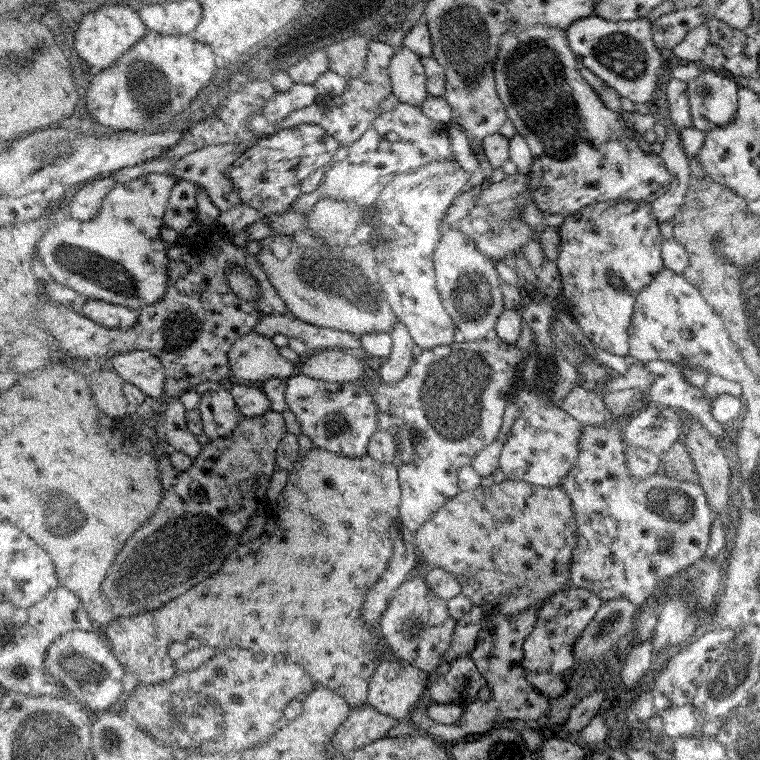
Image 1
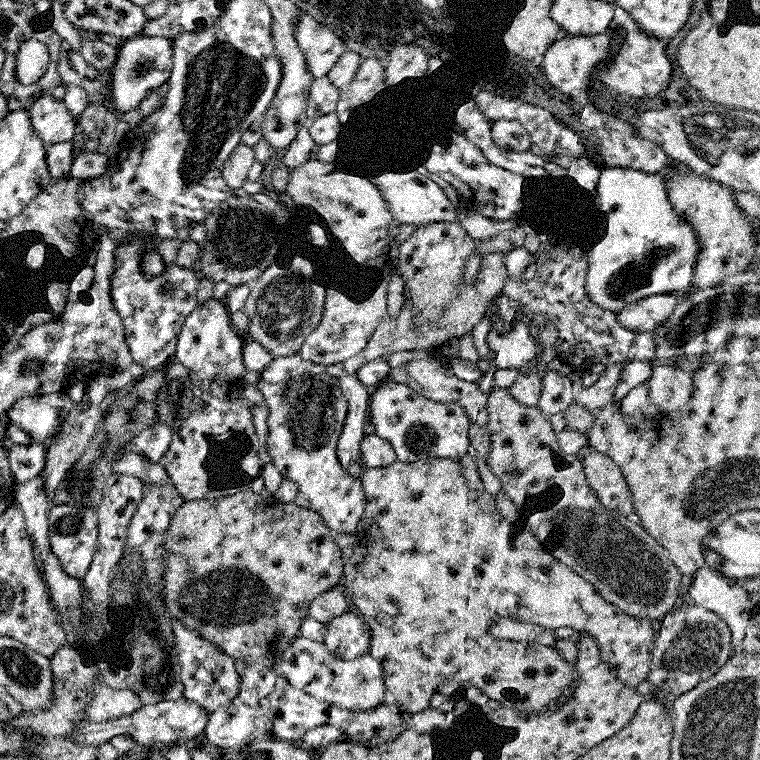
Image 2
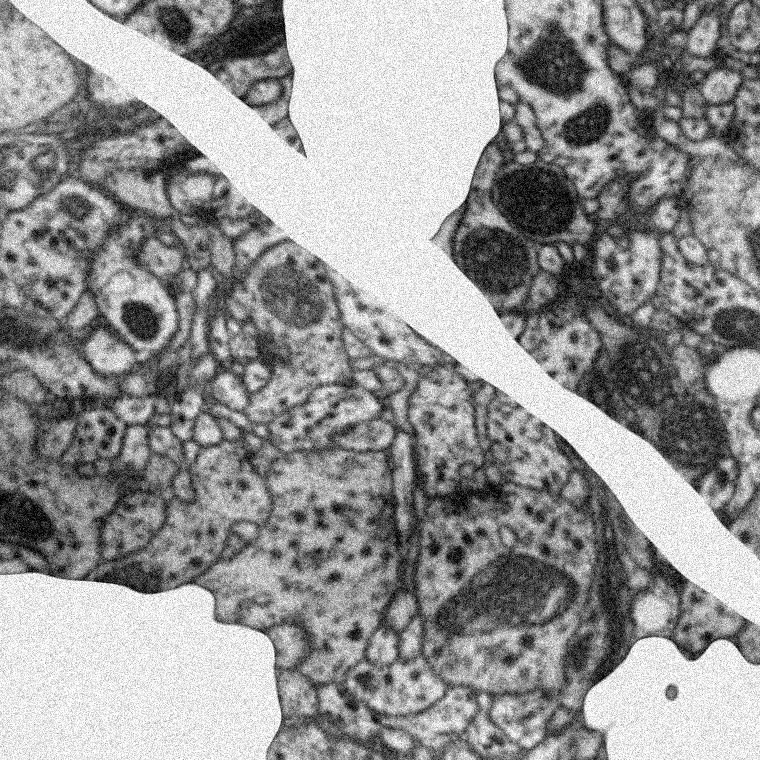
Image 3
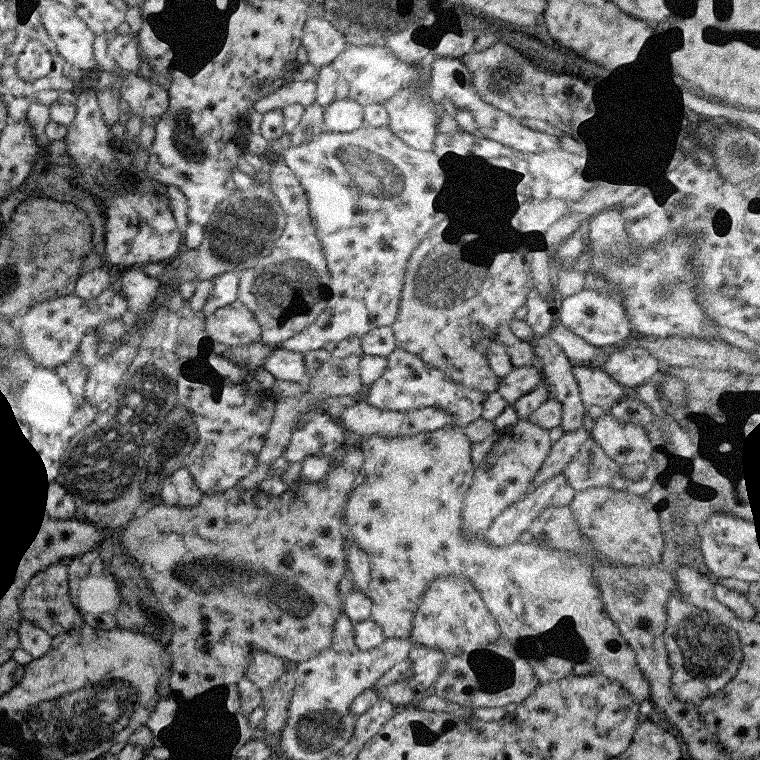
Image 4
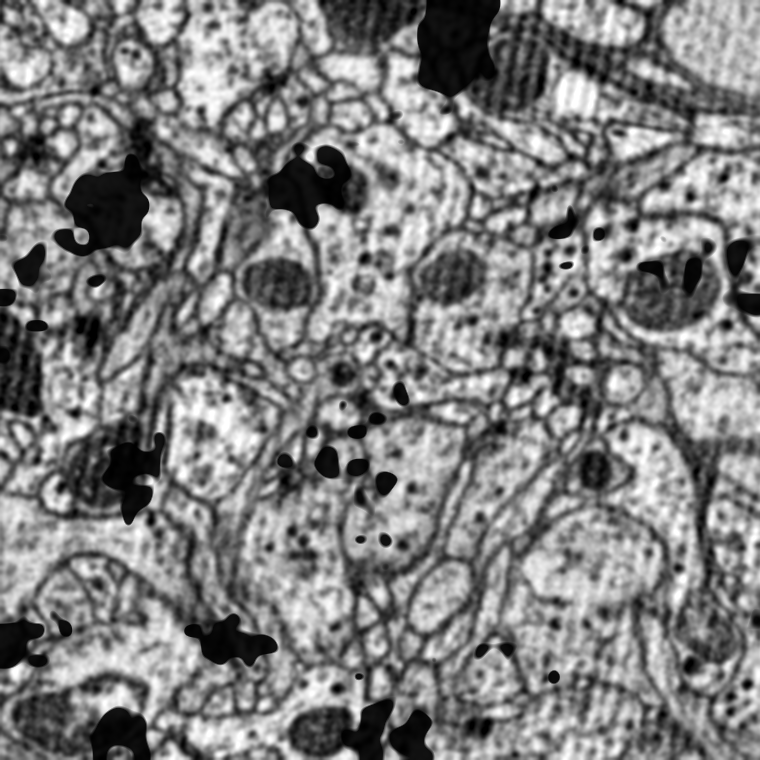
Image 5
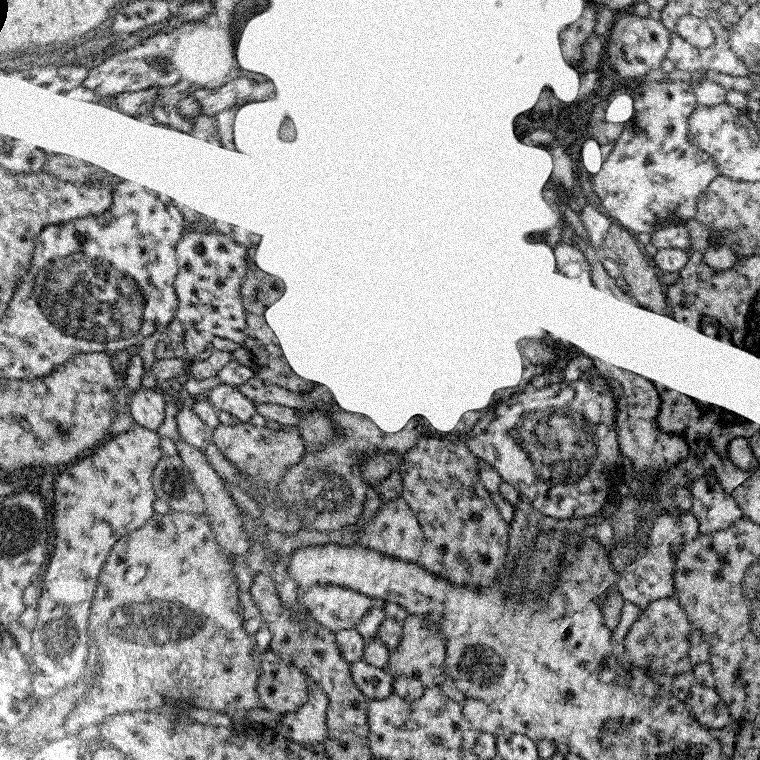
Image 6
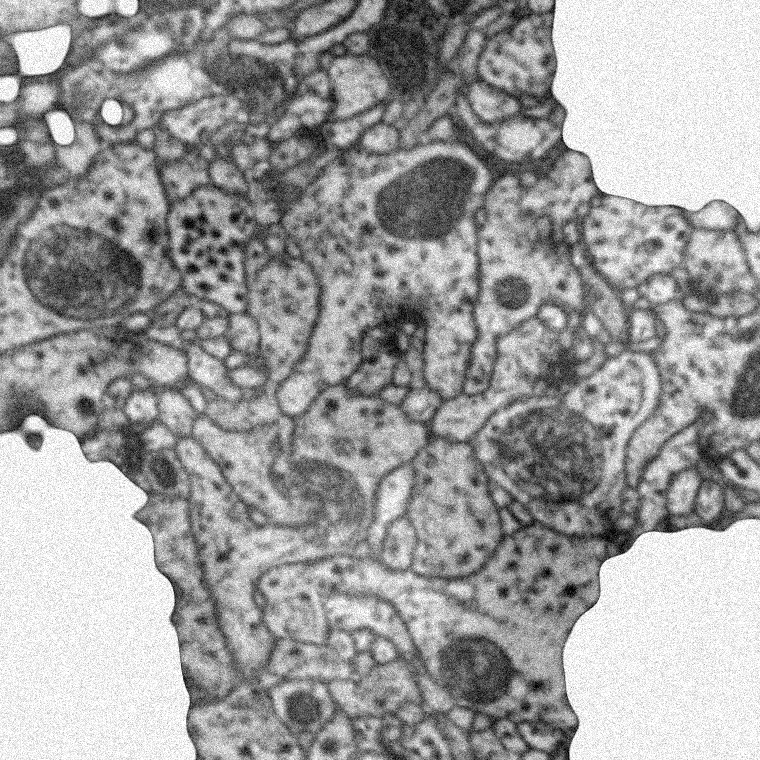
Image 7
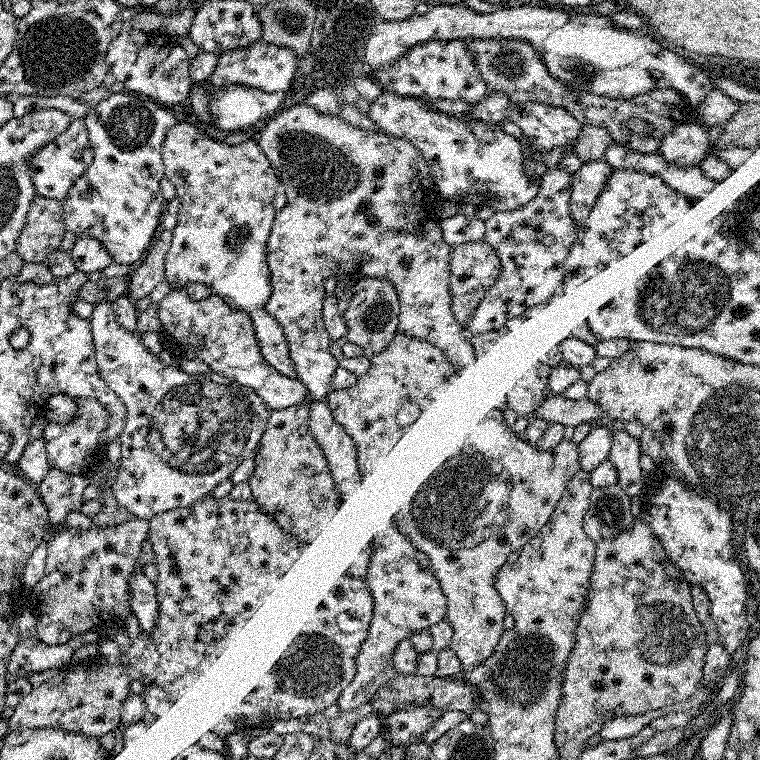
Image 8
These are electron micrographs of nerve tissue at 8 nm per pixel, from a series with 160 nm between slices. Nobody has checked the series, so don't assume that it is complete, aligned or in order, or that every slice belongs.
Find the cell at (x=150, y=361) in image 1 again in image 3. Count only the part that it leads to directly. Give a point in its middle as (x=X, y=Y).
(x=163, y=441)

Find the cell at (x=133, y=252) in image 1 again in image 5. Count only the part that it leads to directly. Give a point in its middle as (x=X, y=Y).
(x=578, y=325)

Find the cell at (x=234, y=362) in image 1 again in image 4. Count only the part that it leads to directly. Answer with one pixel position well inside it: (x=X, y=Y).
(x=519, y=380)

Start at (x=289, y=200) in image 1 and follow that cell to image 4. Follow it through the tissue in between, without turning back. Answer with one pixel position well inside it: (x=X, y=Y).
(x=555, y=175)

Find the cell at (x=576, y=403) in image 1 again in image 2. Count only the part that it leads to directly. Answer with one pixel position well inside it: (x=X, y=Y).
(x=152, y=443)

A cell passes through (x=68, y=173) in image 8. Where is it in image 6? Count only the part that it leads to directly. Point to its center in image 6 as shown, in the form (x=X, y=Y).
(x=726, y=133)

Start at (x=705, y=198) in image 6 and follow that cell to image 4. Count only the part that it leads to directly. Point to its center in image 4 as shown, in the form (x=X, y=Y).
(x=39, y=255)

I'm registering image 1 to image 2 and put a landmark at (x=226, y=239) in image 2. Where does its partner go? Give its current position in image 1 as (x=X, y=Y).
(x=529, y=223)

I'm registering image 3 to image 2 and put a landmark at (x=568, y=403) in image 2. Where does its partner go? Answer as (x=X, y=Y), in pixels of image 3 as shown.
(x=180, y=437)

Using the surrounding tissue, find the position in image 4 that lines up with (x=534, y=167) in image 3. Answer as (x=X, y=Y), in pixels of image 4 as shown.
(x=243, y=189)

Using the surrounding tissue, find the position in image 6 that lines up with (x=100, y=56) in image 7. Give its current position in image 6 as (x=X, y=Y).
(x=127, y=34)

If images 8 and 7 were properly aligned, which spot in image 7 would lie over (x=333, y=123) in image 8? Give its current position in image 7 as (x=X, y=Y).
(x=416, y=154)

